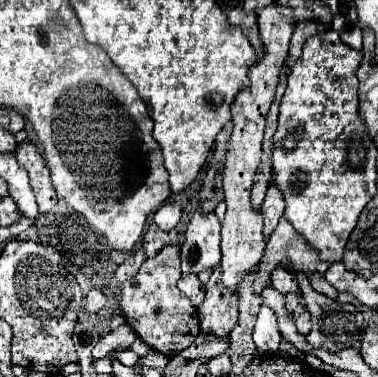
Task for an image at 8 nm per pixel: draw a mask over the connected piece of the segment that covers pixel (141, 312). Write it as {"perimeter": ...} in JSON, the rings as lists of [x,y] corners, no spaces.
{"perimeter":[[[164,247],[164,251],[160,251],[156,257],[146,259],[140,271],[122,285],[120,293],[120,309],[126,323],[146,345],[168,357],[190,347],[200,333],[196,309],[176,287],[182,277],[178,271],[178,251],[180,247]]]}

